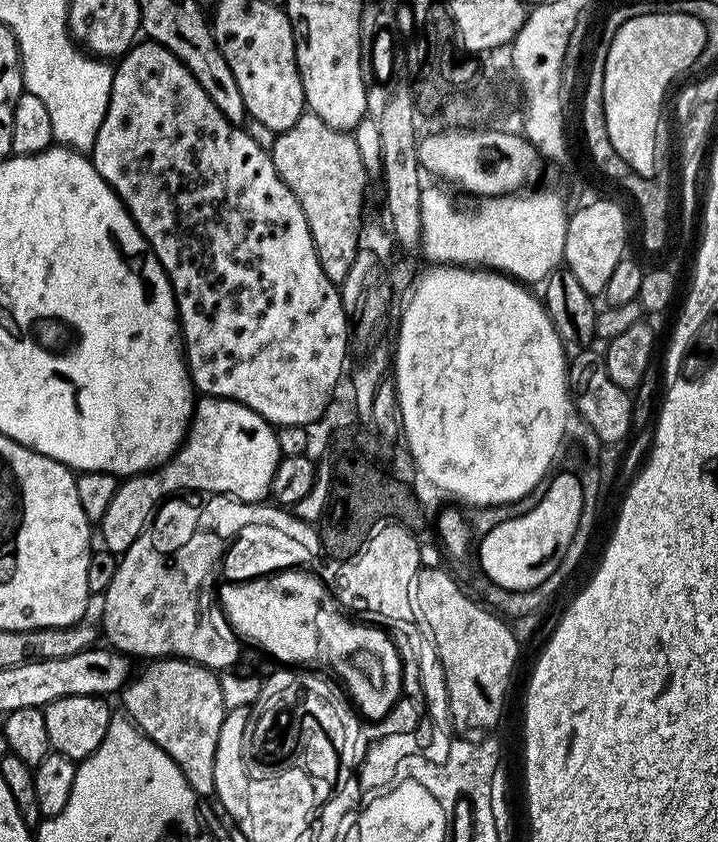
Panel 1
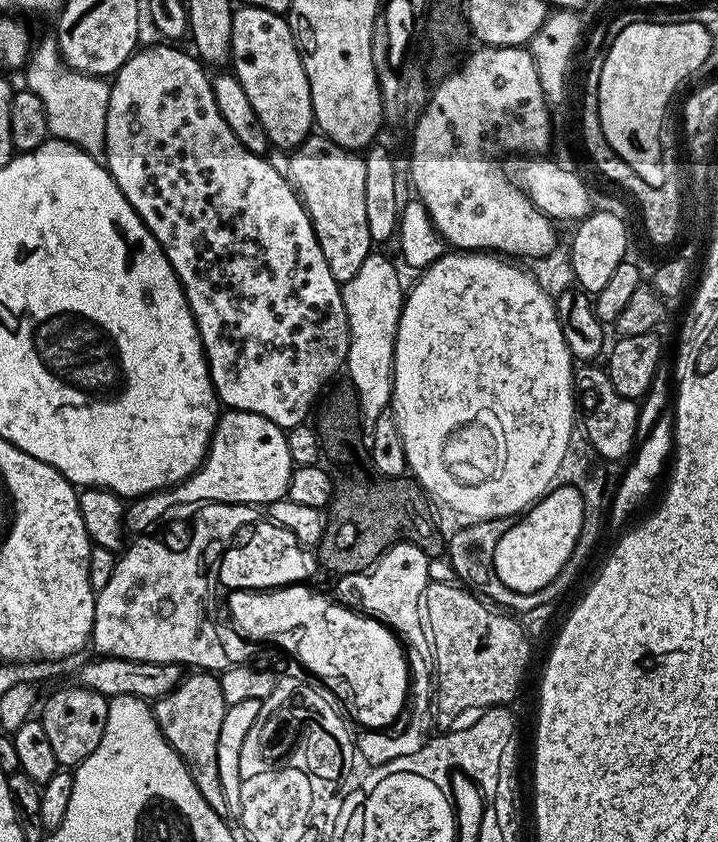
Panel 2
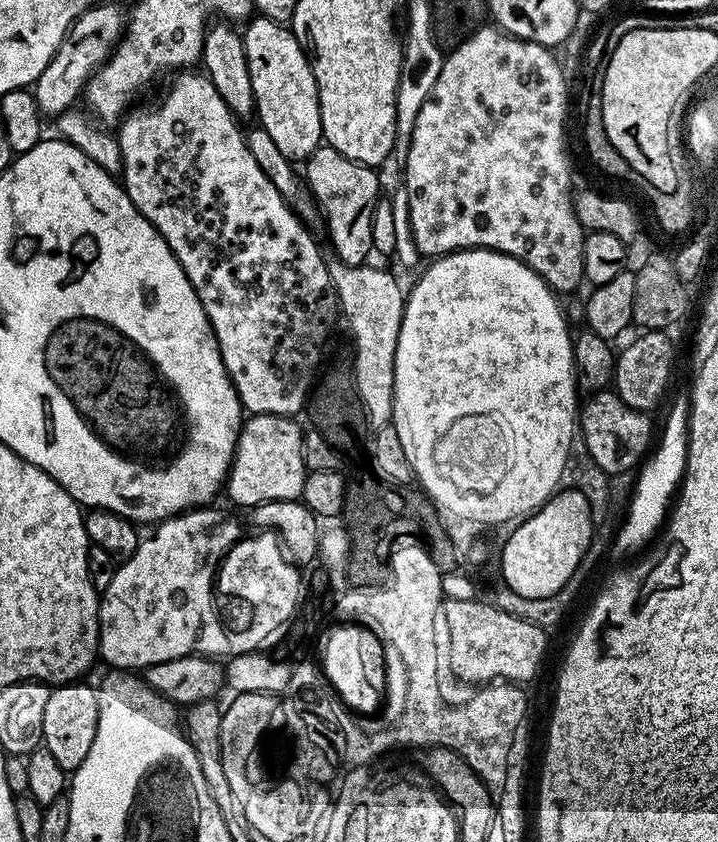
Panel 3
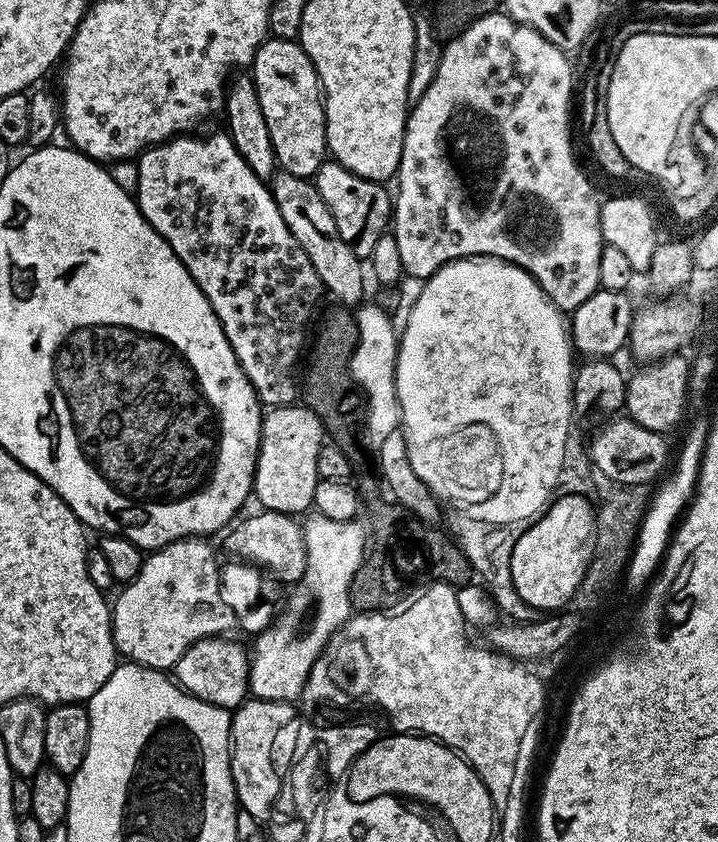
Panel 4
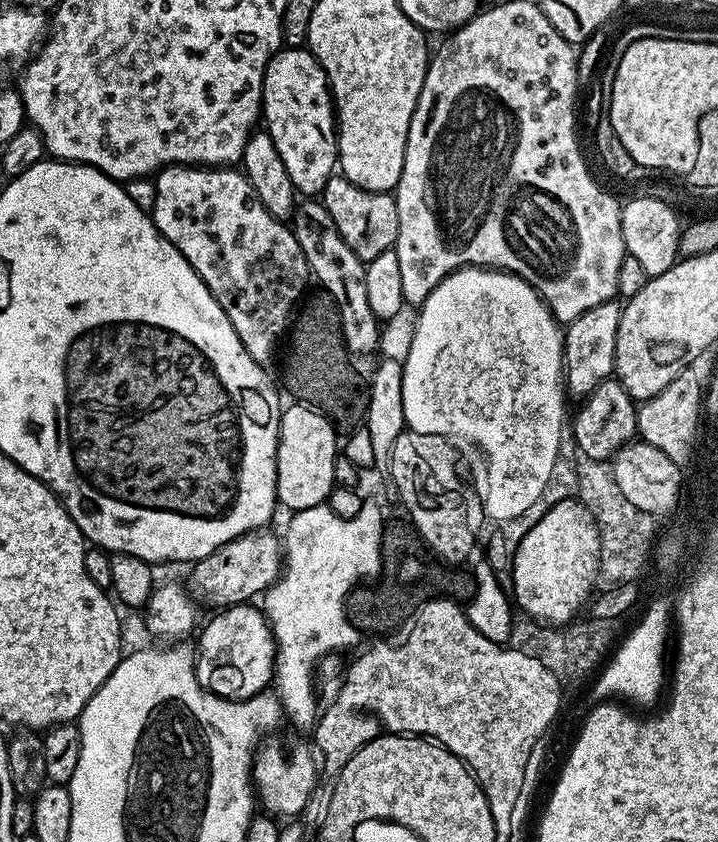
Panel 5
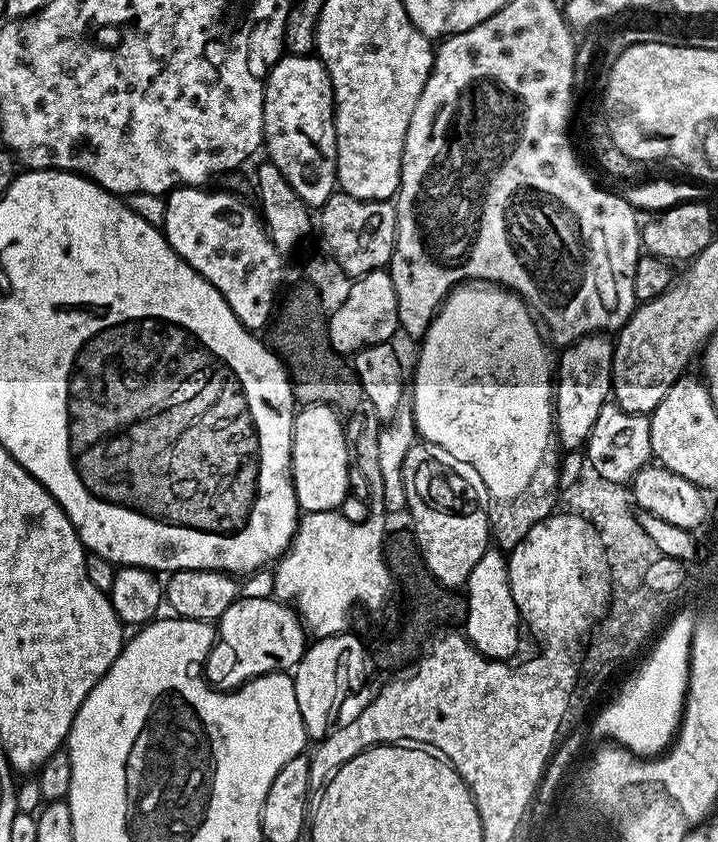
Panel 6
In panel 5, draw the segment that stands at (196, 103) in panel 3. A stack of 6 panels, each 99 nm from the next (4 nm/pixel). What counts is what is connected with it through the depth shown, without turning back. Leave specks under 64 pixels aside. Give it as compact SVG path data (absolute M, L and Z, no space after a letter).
M173 164L155 173L154 183L156 197L150 215L156 228L200 275L218 306L222 306L226 318L230 318L230 326L234 326L238 338L242 338L246 354L250 354L254 362L271 365L272 355L279 344L281 347L294 319L294 309L309 291L309 266L293 229L262 206L247 176L232 166Z

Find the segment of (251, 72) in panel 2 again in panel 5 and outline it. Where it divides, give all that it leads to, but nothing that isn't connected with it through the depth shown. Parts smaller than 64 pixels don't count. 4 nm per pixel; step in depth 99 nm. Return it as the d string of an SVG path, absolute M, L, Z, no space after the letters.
M285 47L283 50L276 53L273 56L272 61L266 66L264 71L264 98L262 101L262 120L266 125L266 131L270 134L270 138L274 142L275 148L278 150L278 154L282 154L282 163L286 165L286 174L290 174L290 182L296 187L297 193L304 198L316 198L323 193L326 182L337 171L338 168L338 153L336 150L336 133L338 131L338 125L334 119L334 105L332 103L332 97L330 95L330 89L328 87L328 75L322 70L322 66L319 62L312 57L311 52L307 47L302 48L289 48Z

